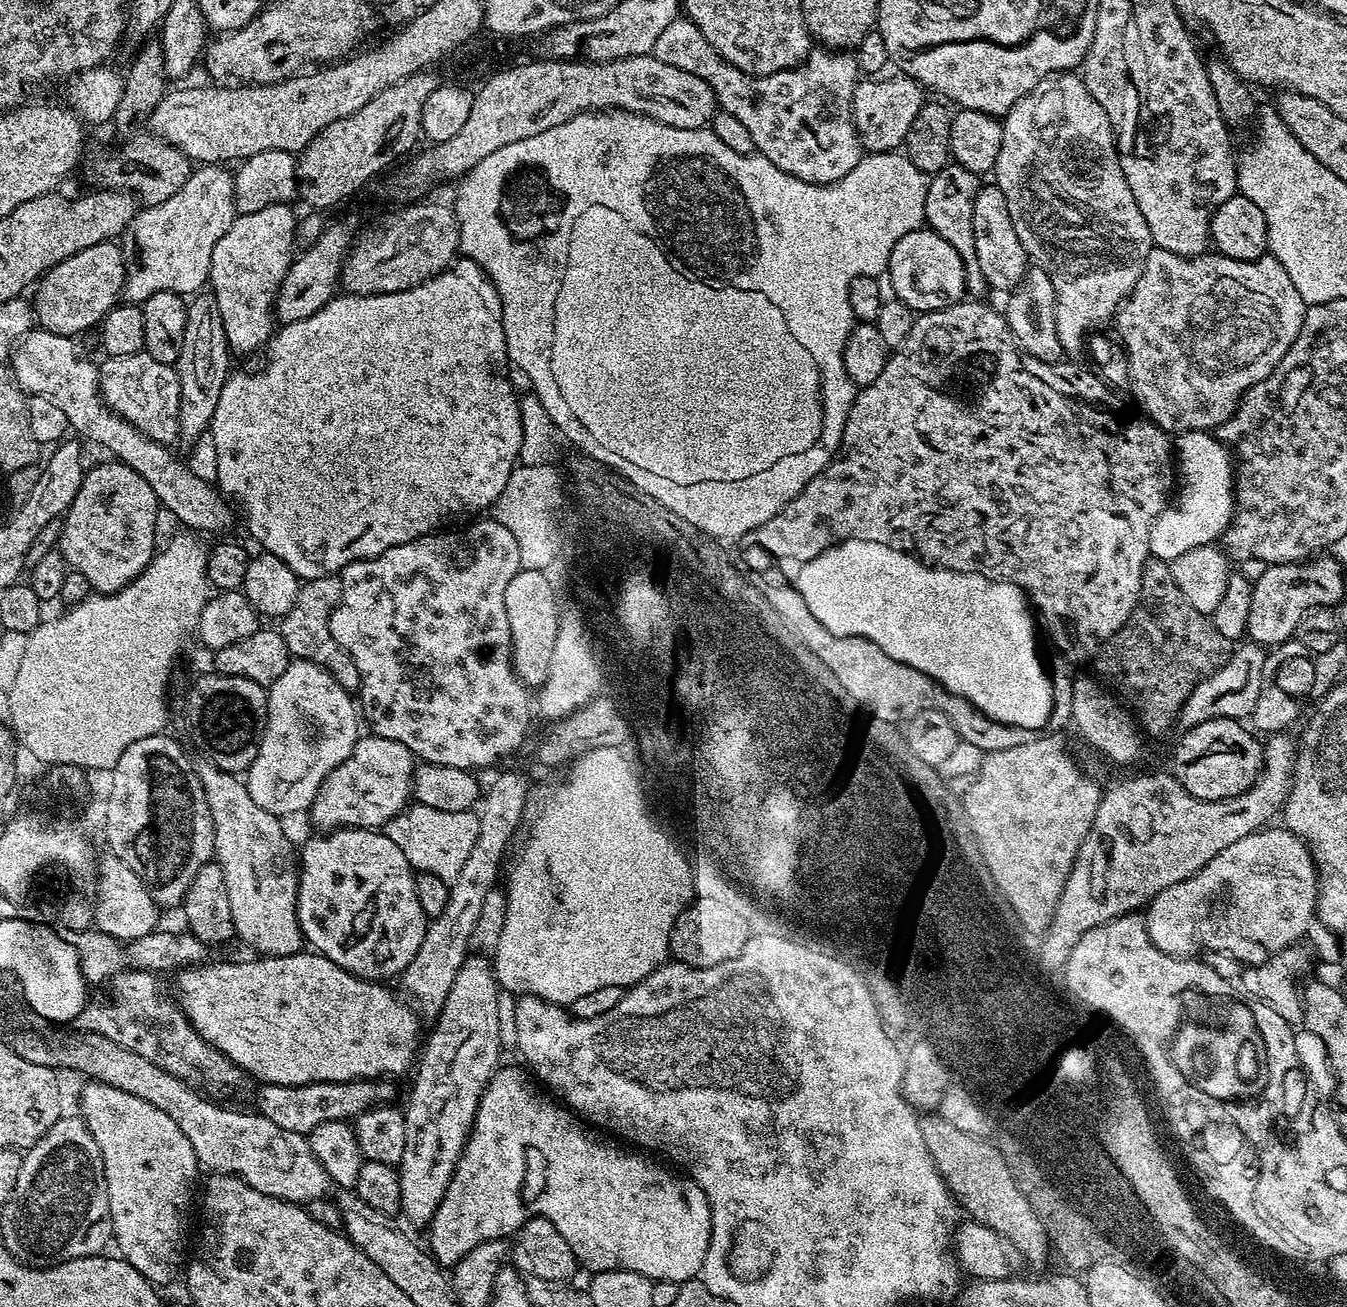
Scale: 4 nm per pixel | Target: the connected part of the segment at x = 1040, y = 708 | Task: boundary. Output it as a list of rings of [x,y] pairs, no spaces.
[[[861,543],[836,548],[810,564],[806,576],[800,578],[800,586],[806,586],[806,590],[812,588],[802,599],[803,603],[807,600],[822,602],[820,619],[814,619],[816,628],[824,629],[822,620],[832,620],[832,624],[836,624],[832,640],[848,640],[848,644],[852,644],[852,640],[865,639],[884,656],[884,660],[904,664],[912,676],[920,676],[920,680],[928,684],[928,692],[936,692],[936,696],[944,692],[944,704],[928,704],[928,707],[946,714],[961,741],[966,741],[967,745],[986,744],[984,738],[988,738],[989,720],[1008,727],[1034,730],[1047,723],[1052,713],[1053,694],[1048,691],[1036,662],[1032,626],[1016,589],[989,584],[976,576],[931,572],[880,545]]]

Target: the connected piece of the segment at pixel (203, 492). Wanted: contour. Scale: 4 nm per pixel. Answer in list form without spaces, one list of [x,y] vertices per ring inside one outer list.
[[[29,332],[16,345],[10,357],[12,374],[21,390],[28,396],[50,398],[50,402],[54,402],[62,410],[62,414],[66,414],[68,427],[77,437],[97,444],[109,453],[114,452],[119,463],[142,474],[142,478],[150,482],[150,490],[154,490],[157,501],[163,507],[165,504],[170,511],[176,512],[180,504],[185,503],[184,512],[194,523],[200,524],[204,516],[212,515],[214,527],[226,527],[232,512],[234,516],[233,505],[211,483],[198,479],[183,459],[176,460],[169,445],[154,442],[108,407],[100,394],[99,367],[95,363],[92,365],[86,357],[80,356],[76,343],[73,337],[59,336],[53,332]]]

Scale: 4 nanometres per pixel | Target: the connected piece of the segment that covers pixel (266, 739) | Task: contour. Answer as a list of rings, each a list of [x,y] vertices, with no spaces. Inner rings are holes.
[[[306,658],[296,659],[288,663],[273,684],[267,685],[266,726],[258,754],[246,773],[250,798],[262,810],[281,818],[311,809],[326,774],[350,758],[362,735],[362,720],[353,693],[322,666]]]

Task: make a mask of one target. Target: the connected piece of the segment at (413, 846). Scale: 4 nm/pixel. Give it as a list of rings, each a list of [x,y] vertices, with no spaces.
[[[415,802],[409,803],[390,821],[382,831],[385,836],[406,854],[406,862],[416,872],[434,874],[442,878],[449,886],[462,874],[462,865],[470,858],[470,850],[474,850],[474,842],[478,842],[479,815],[475,811],[451,812],[450,810],[434,810],[434,806],[426,806]]]

